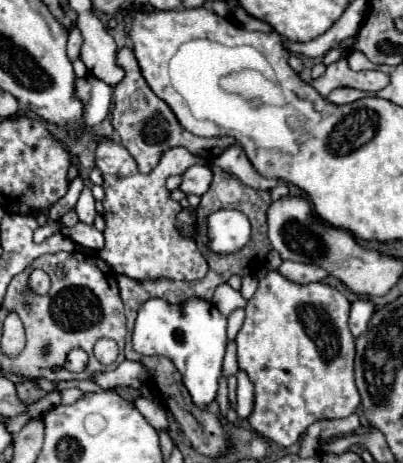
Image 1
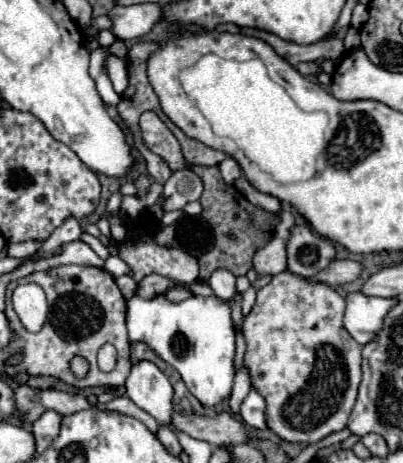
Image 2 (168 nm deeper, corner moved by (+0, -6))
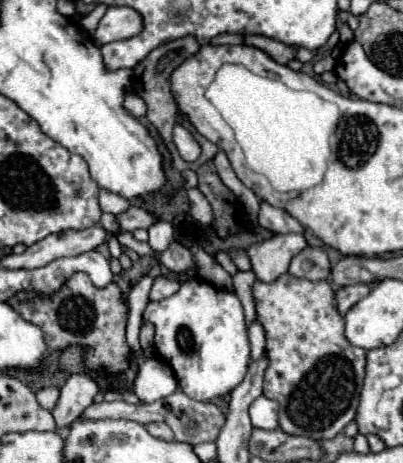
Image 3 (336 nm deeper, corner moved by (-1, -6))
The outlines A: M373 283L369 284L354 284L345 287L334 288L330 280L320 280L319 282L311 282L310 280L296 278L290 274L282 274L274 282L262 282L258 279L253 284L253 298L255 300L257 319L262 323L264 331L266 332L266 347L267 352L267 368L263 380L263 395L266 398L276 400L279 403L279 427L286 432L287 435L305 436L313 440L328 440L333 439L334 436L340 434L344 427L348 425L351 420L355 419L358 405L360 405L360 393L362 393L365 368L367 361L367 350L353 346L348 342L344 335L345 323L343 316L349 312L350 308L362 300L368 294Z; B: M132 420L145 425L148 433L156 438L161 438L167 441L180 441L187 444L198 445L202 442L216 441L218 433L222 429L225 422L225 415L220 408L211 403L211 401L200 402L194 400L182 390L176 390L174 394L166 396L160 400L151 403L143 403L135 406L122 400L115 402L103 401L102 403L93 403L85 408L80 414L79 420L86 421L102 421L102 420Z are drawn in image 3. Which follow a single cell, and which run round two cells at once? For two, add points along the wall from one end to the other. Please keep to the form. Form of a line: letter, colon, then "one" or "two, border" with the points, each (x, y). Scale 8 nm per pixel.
A: two, border (334, 288), (335, 309), (342, 317)
B: two, border (145, 425), (153, 421), (164, 422), (170, 428), (174, 439)

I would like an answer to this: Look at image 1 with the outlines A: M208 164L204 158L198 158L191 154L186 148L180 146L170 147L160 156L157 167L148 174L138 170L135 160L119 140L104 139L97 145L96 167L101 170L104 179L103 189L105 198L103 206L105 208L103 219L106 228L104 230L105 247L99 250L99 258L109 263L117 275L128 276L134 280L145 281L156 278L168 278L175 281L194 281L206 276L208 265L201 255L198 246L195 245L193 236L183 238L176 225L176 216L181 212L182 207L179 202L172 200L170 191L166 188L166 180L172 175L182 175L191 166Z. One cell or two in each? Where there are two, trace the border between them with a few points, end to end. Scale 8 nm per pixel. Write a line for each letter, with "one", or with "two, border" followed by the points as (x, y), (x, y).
A: one

